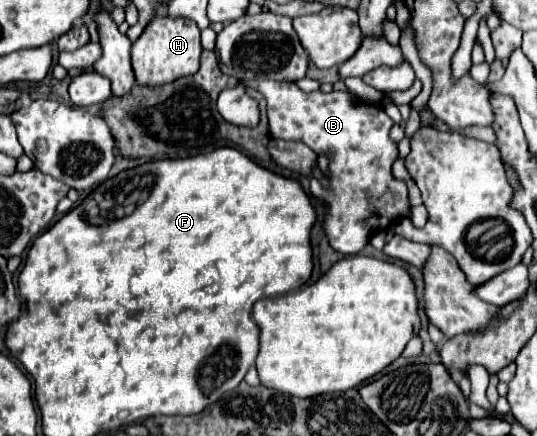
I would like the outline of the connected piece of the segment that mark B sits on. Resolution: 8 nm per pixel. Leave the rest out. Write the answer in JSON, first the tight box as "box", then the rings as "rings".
{"box":[243,82,409,254],"rings":[[[243,82],[245,86],[251,86],[259,90],[265,100],[267,100],[267,116],[269,116],[269,132],[275,138],[283,140],[293,140],[293,142],[303,142],[307,144],[315,154],[331,152],[331,162],[329,162],[329,176],[327,182],[329,186],[323,188],[319,180],[311,180],[311,194],[317,198],[323,198],[329,204],[327,220],[325,220],[325,234],[329,238],[329,244],[343,252],[343,254],[357,254],[361,252],[373,234],[385,230],[391,226],[391,222],[399,218],[409,216],[409,196],[407,196],[407,186],[403,180],[397,180],[391,172],[391,164],[395,162],[399,150],[397,142],[391,140],[389,132],[393,128],[393,120],[383,112],[381,106],[375,104],[353,104],[351,96],[347,92],[311,92],[305,94],[299,90],[293,82]]]}

